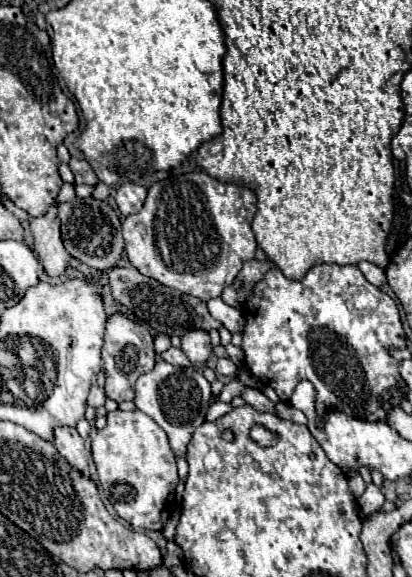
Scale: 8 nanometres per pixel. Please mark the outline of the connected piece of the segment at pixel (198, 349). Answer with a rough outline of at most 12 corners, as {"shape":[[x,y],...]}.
{"shape":[[204,330],[182,336],[182,352],[194,368],[212,356],[210,336]]}

